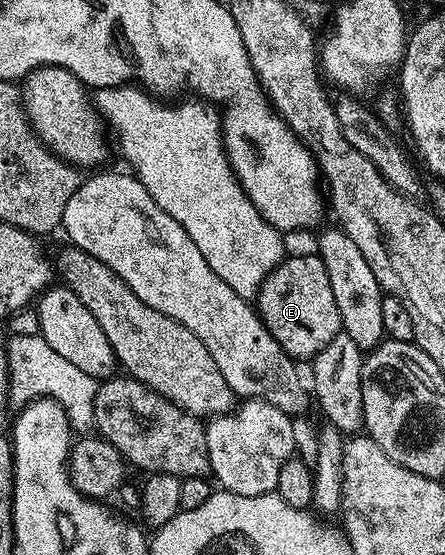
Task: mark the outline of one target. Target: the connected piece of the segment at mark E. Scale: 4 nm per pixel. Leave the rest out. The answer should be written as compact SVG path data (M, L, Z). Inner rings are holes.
M289 254L283 263L269 273L254 300L266 329L270 329L278 345L282 345L284 352L296 361L311 360L342 331L338 301L334 301L334 289L330 289L326 265L319 254L311 254Z

